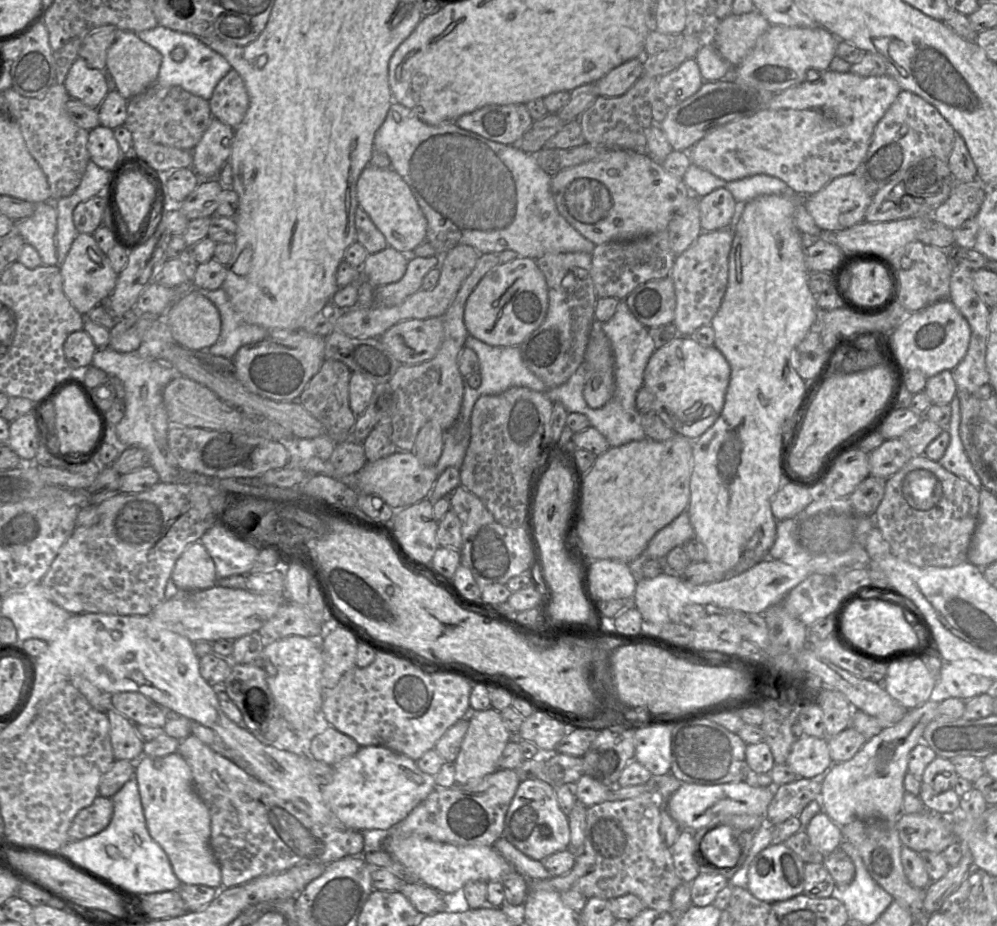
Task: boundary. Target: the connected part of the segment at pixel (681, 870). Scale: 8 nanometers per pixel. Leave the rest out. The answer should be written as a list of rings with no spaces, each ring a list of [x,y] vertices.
[[[681,830],[670,849],[678,876],[683,882],[691,884],[700,873],[694,860],[693,832]]]

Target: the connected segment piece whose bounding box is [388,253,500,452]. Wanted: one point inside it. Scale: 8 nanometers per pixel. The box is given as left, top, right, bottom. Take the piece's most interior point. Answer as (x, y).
(432, 391)

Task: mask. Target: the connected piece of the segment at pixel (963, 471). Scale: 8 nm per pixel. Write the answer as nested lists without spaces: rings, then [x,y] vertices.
[[[954,396],[949,403],[951,407],[951,418],[947,426],[950,442],[938,463],[949,472],[966,480],[977,489],[981,489],[980,478],[974,471],[965,451],[959,434],[961,421],[960,403]]]

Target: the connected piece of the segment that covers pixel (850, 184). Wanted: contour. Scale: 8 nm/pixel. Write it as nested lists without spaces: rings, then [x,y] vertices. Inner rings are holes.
[[[854,173],[835,178],[818,192],[804,196],[806,210],[822,231],[839,231],[864,221],[872,195],[864,181]]]

